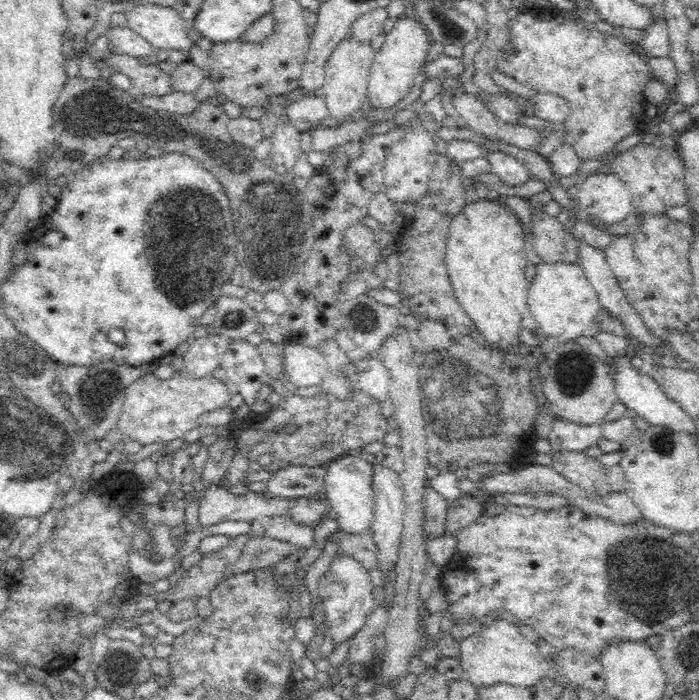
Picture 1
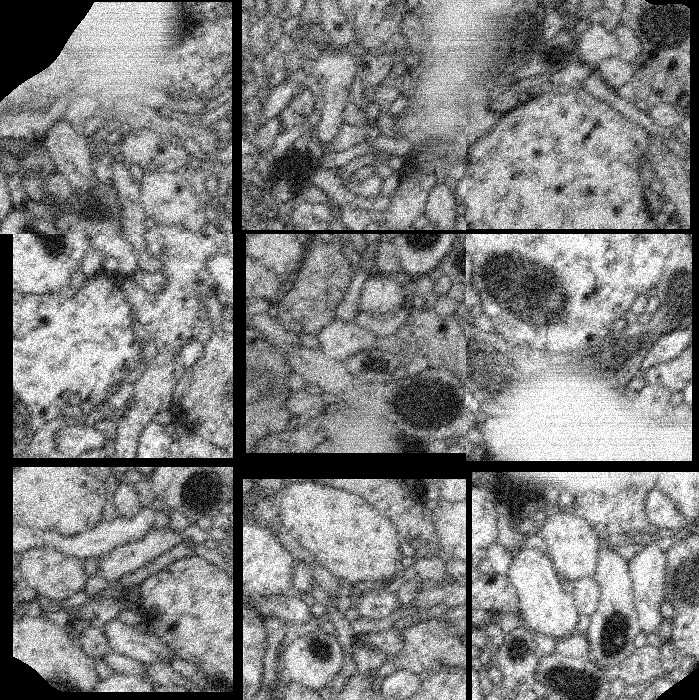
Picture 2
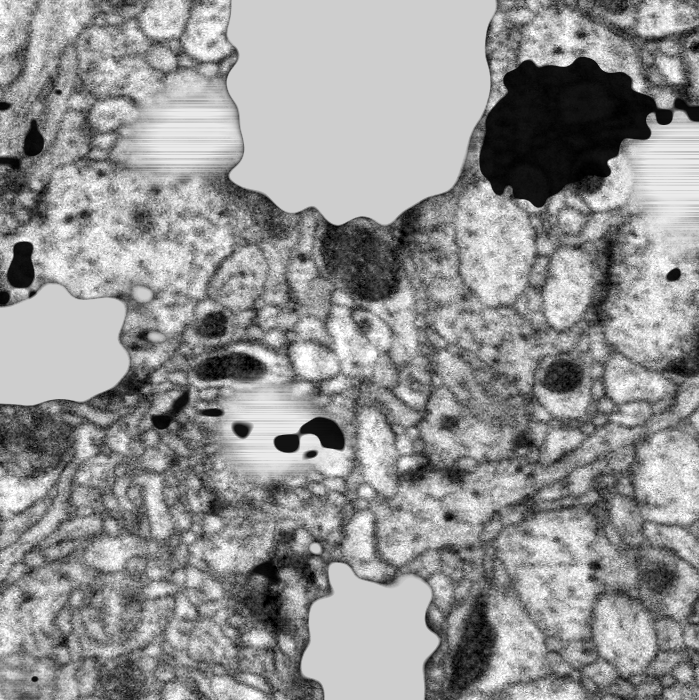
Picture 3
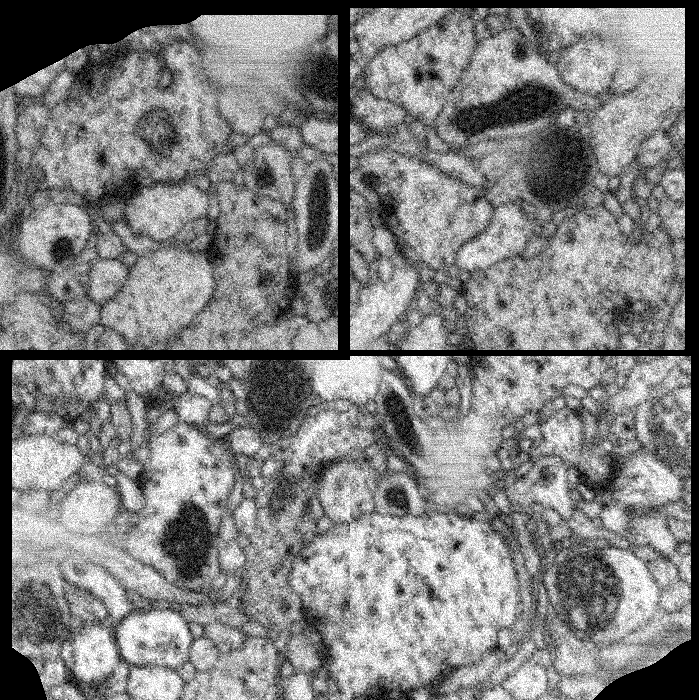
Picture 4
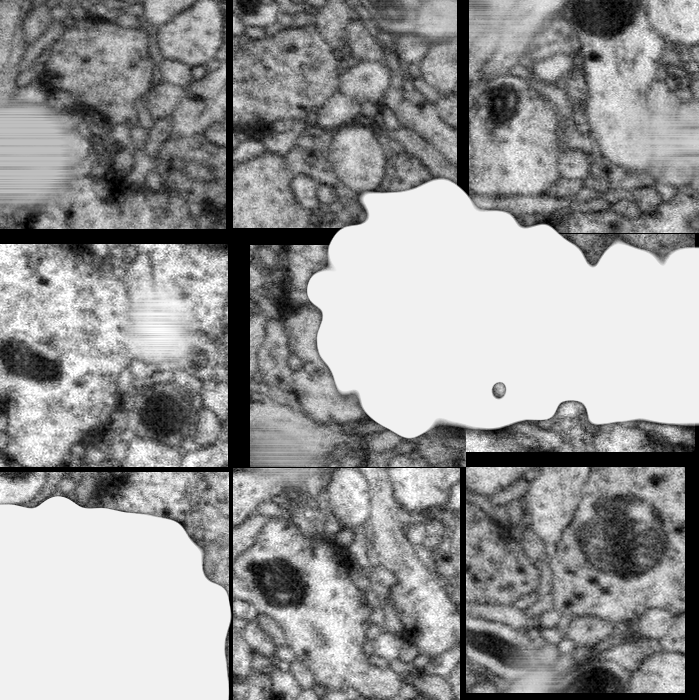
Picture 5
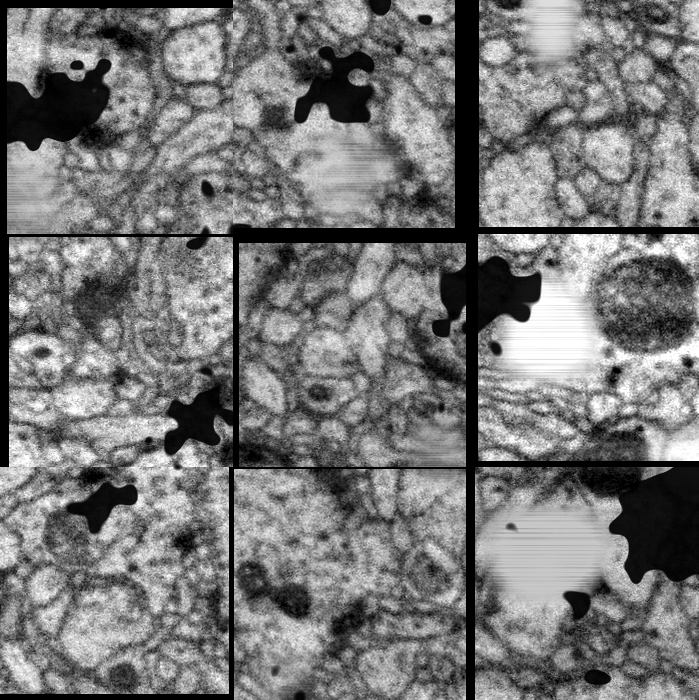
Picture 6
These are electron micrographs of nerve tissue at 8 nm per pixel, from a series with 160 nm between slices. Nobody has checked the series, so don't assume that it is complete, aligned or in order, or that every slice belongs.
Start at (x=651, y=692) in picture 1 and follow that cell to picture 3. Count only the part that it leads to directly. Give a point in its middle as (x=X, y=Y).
(x=626, y=636)

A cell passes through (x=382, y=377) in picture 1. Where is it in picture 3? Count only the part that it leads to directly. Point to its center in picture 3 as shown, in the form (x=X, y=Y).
(x=358, y=355)

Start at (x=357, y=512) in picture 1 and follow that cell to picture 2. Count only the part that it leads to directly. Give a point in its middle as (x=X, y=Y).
(x=278, y=250)

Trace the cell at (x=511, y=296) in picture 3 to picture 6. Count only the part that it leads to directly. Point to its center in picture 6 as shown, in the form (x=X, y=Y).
(x=516, y=201)

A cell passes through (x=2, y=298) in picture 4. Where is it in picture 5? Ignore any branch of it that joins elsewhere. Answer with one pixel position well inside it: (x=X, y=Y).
(x=368, y=82)

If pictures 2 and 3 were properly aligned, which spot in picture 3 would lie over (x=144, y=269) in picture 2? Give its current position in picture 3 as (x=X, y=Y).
(x=439, y=562)

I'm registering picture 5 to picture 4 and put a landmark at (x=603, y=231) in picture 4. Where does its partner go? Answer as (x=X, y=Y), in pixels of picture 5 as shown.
(x=87, y=422)

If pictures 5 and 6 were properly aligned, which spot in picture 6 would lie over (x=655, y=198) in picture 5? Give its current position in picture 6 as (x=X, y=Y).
(x=660, y=665)

